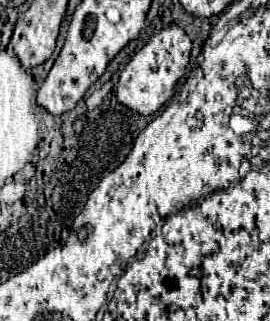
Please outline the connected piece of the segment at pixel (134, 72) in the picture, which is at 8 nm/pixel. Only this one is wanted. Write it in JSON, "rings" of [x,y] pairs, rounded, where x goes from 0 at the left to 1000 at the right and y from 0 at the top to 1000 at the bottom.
{"rings":[[[611,81],[522,156],[507,156],[456,212],[441,255],[426,268],[433,318],[522,361],[574,355],[641,299],[641,274],[656,249],[678,237],[700,174],[707,125],[685,112],[685,100],[633,100],[633,81]]]}

